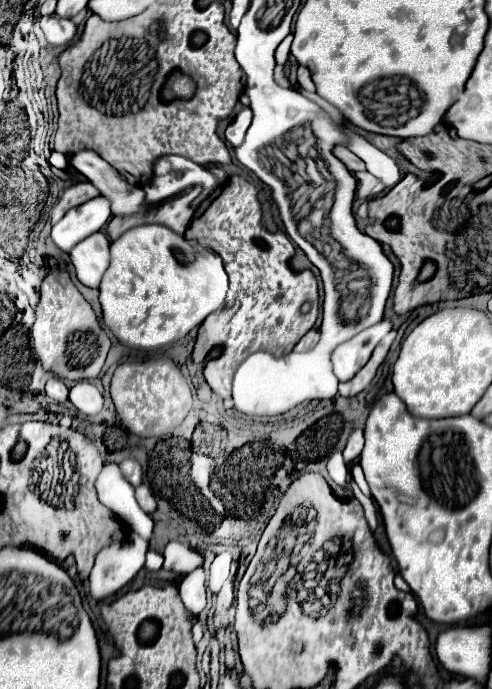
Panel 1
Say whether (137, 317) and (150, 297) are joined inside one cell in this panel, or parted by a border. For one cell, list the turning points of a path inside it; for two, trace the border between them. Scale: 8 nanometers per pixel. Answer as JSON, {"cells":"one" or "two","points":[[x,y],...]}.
{"cells":"one","points":[[142,306]]}

